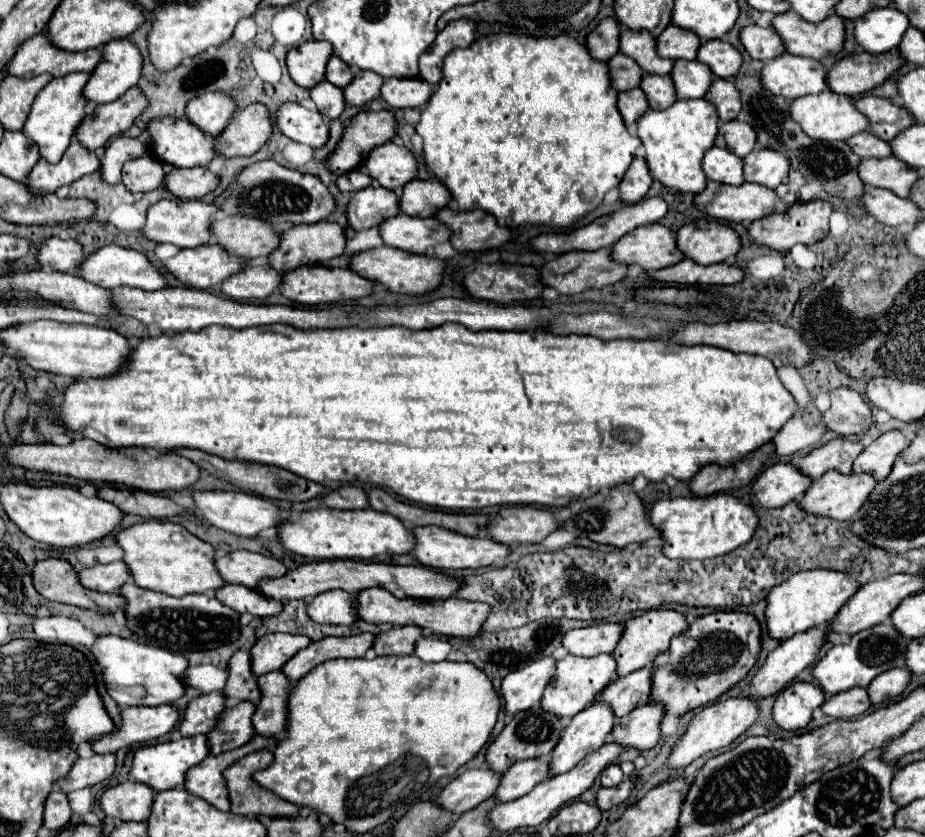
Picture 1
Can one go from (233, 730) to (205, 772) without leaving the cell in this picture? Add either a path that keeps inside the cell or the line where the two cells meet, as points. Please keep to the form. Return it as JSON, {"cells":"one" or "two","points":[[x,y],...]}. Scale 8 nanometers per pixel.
{"cells":"two","points":[[210,755],[218,756],[229,750],[241,748],[241,746],[248,744],[256,735]]}

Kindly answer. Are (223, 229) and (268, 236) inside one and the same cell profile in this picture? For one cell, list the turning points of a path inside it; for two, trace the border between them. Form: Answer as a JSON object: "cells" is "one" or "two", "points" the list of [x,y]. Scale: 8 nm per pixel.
{"cells":"one","points":[[246,232]]}

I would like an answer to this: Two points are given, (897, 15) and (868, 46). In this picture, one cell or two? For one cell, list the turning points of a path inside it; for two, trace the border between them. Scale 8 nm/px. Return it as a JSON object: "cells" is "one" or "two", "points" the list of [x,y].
{"cells":"one","points":[[885,42]]}

